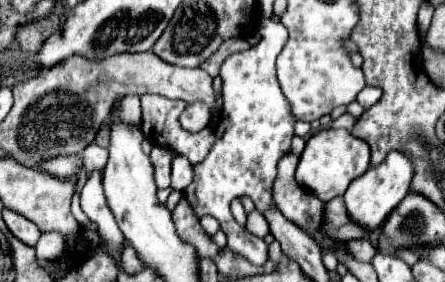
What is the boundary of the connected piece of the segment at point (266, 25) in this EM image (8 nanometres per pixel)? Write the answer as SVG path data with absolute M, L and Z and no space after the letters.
M264 16L258 20L256 30L260 30L262 40L244 52L228 56L220 68L224 106L220 112L220 122L214 130L216 144L206 160L194 166L194 180L186 186L184 198L192 206L196 218L210 214L222 224L222 230L228 234L228 248L232 252L256 266L264 266L268 260L266 242L234 222L230 202L234 198L249 196L261 212L272 206L276 164L286 152L290 152L296 118L290 114L290 102L286 102L286 96L282 94L274 64L276 56L286 44L288 30L280 22L272 22Z

